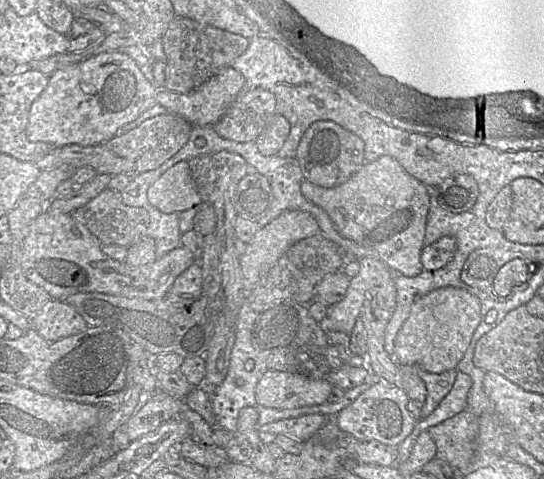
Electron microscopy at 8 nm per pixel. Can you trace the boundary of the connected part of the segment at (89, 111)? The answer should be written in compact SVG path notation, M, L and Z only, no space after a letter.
M112 51L55 71L29 112L26 137L56 148L77 144L104 144L126 124L157 104L157 86L151 84L127 54Z

